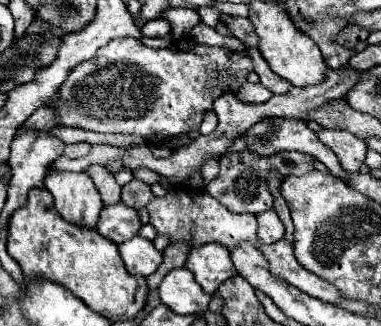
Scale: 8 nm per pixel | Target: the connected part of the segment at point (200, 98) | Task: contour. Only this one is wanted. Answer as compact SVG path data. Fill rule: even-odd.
M121 37L101 47L91 61L75 65L61 83L59 97L47 103L47 107L57 113L61 125L65 127L79 127L95 133L135 133L145 137L149 143L161 143L169 137L187 134L191 127L197 127L203 113L213 107L213 101L219 95L239 91L251 69L253 65L247 59L247 51L235 53L225 47L197 45L189 37L165 49L153 49L133 37Z

